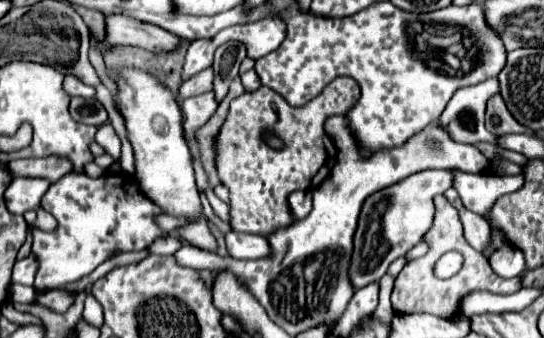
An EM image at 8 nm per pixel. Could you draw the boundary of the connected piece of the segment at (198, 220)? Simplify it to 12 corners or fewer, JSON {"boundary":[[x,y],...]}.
{"boundary":[[142,70],[118,102],[144,196],[184,218],[182,242],[216,254],[182,112]]}

